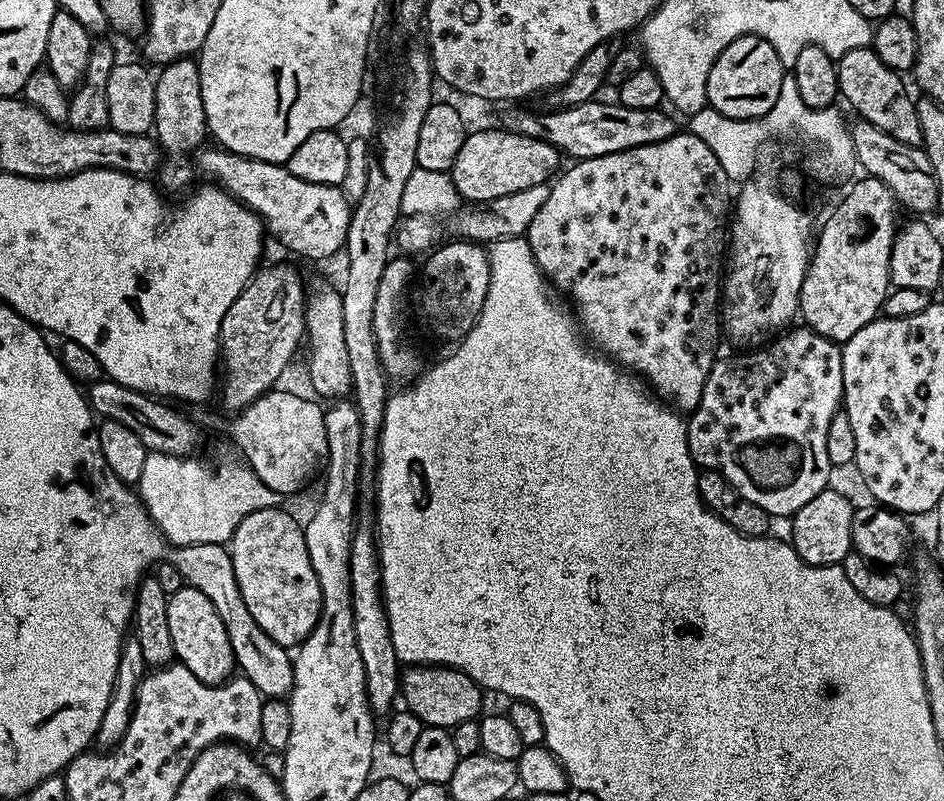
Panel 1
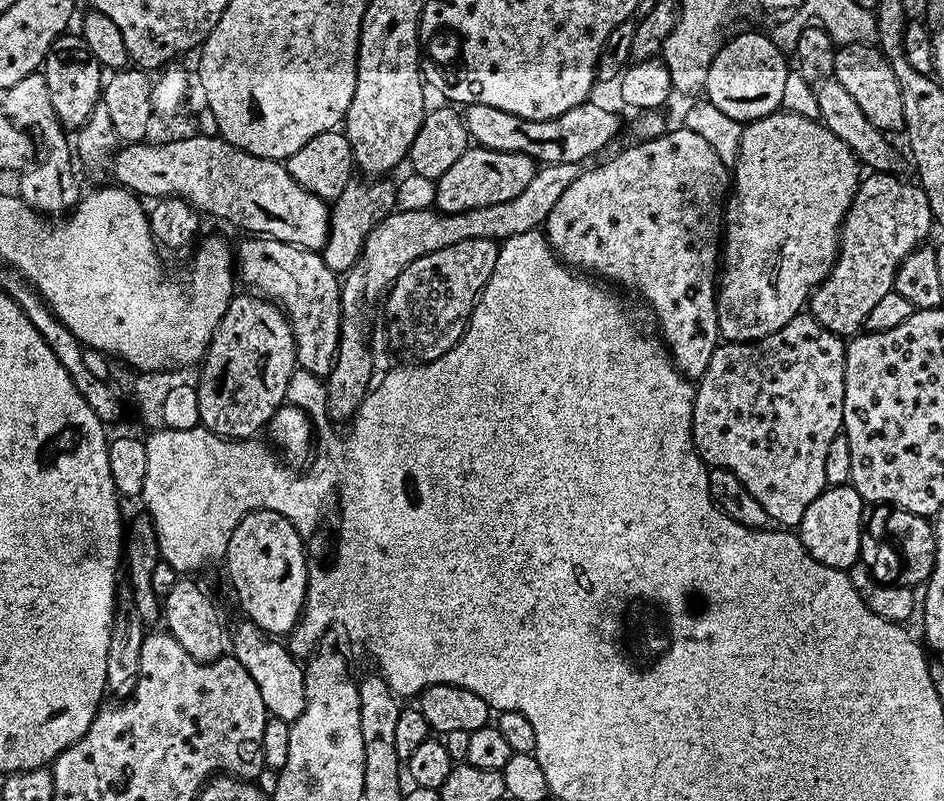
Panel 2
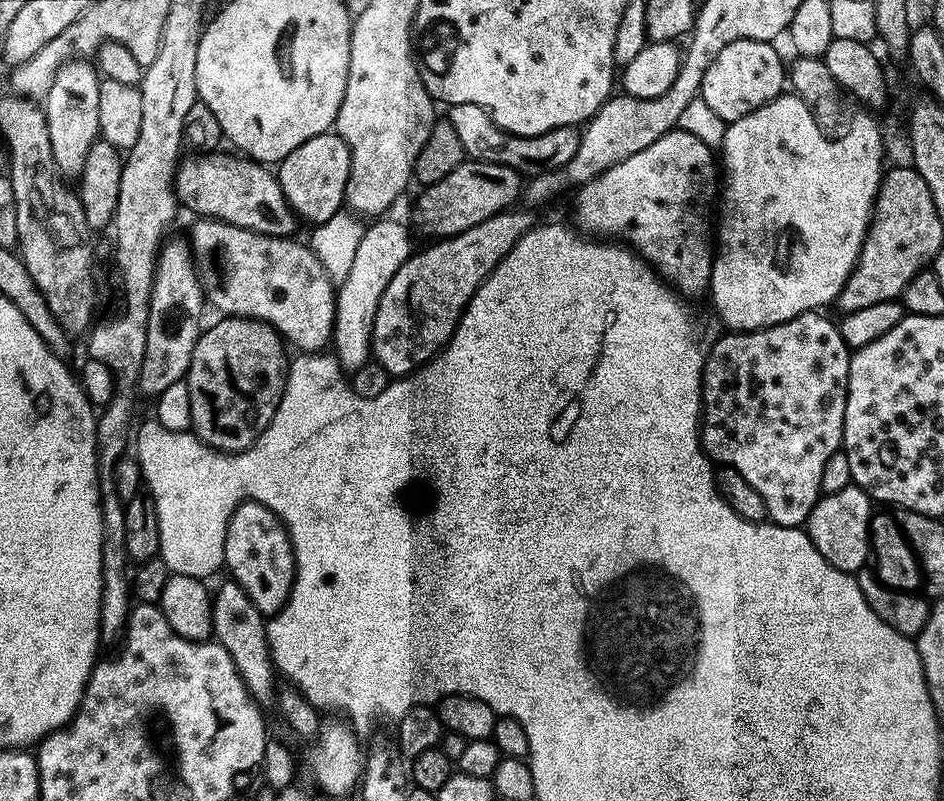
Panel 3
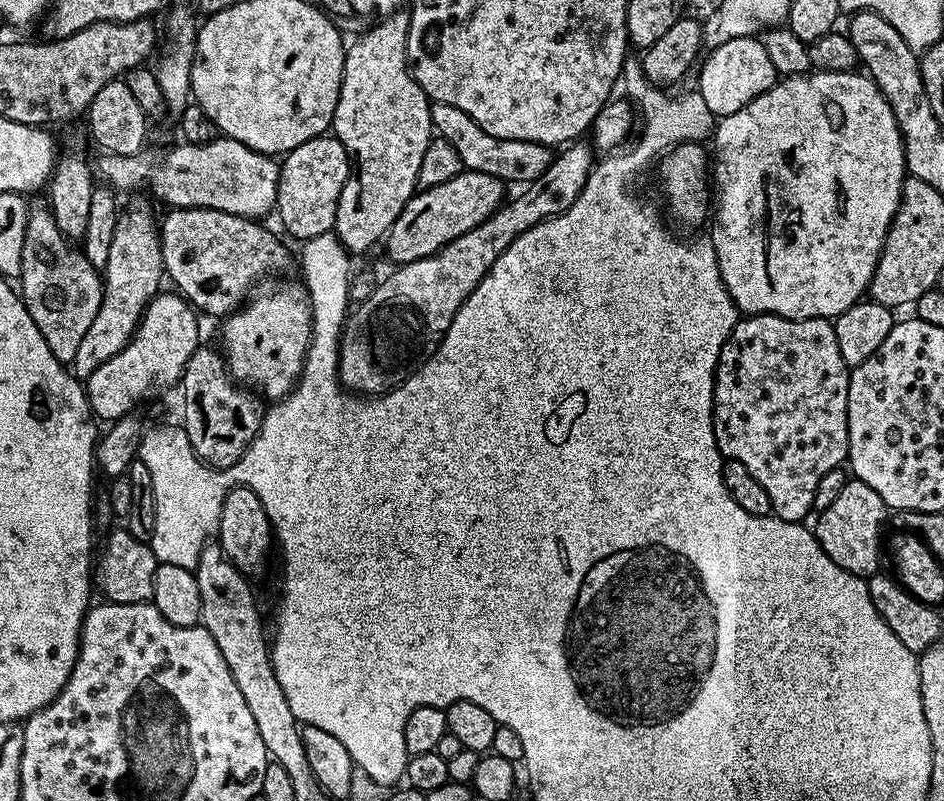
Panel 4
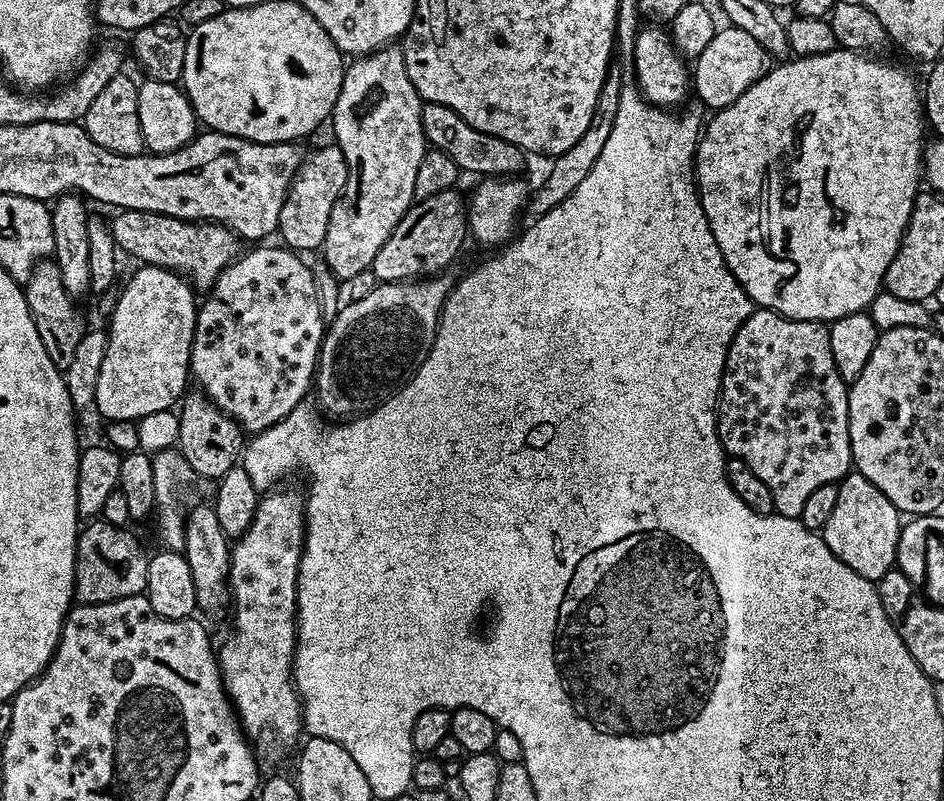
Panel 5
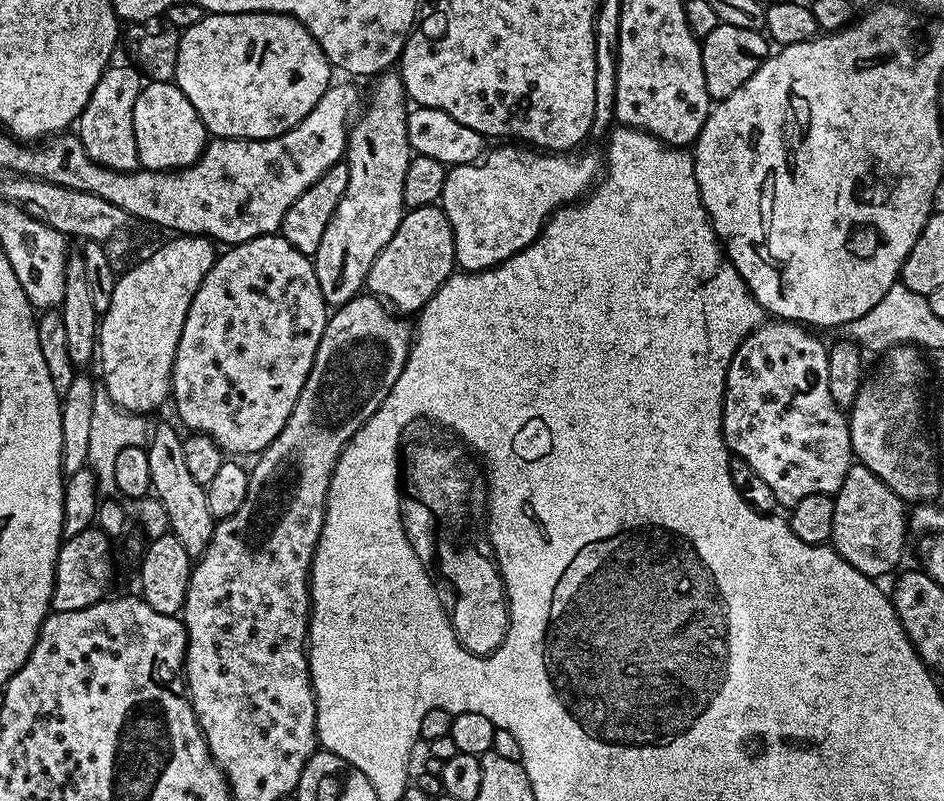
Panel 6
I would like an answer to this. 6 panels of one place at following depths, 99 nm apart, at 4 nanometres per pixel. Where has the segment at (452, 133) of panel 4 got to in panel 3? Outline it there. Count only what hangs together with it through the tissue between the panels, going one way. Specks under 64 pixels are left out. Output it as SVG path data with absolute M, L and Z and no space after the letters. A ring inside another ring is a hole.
M453 104L447 109L446 118L462 141L465 157L482 162L498 162L516 169L521 174L539 174L549 170L559 170L578 154L581 129L576 126L562 126L537 136L514 136L503 132L492 121L490 114L482 106L473 104Z

